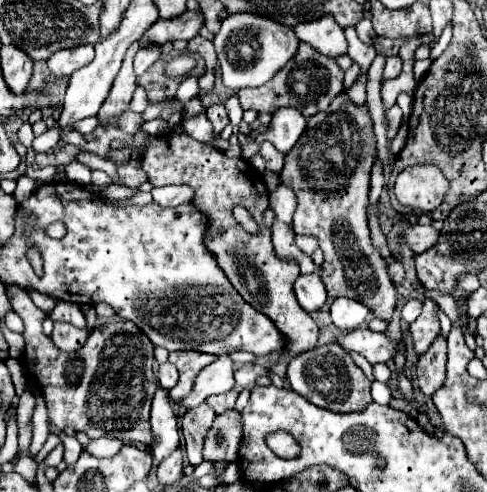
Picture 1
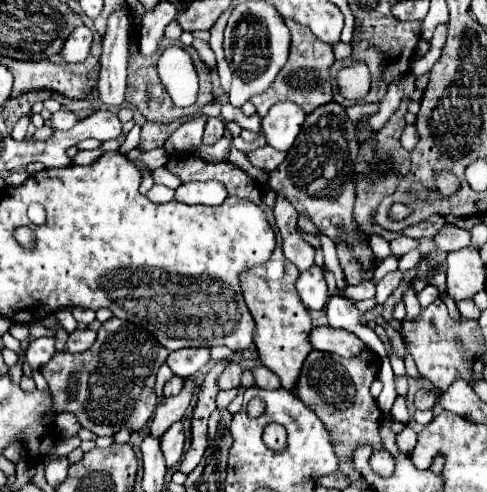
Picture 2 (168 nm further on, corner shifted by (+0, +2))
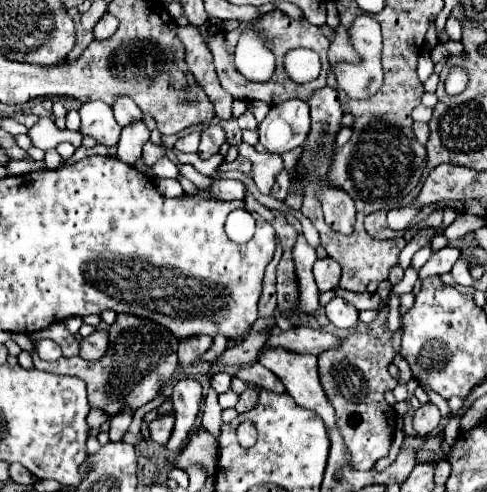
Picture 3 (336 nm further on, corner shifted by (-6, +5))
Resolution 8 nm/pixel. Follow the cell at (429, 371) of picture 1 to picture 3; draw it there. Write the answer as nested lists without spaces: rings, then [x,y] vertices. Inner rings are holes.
[[[421,405],[413,417],[413,429],[419,437],[429,437],[439,429],[441,413],[435,405]]]

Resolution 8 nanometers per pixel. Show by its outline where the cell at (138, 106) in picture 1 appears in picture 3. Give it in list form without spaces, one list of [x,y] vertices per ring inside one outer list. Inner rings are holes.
[[[133,123],[123,129],[121,141],[117,145],[117,159],[135,165],[135,161],[141,159],[143,145],[149,141],[149,129],[145,123]]]

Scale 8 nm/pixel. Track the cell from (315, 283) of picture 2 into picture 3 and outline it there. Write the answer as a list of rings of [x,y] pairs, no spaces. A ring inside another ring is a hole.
[[[331,257],[325,259],[317,259],[313,265],[313,275],[315,275],[315,283],[319,287],[321,293],[331,291],[339,285],[339,277],[341,277],[341,269],[339,263]]]

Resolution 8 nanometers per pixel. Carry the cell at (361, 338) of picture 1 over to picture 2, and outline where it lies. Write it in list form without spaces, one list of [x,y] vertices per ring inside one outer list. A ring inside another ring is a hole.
[[[331,326],[313,328],[309,340],[311,340],[315,350],[335,352],[335,354],[339,354],[343,358],[359,356],[367,348],[367,344],[363,344],[363,340],[353,336],[353,332],[345,332],[345,330],[331,328]]]

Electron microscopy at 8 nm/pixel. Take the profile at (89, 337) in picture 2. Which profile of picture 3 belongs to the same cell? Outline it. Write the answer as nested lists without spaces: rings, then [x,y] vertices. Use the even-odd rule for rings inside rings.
[[[95,331],[95,333],[91,333],[89,337],[85,337],[81,341],[81,353],[79,353],[79,357],[87,359],[87,361],[97,361],[107,351],[107,341],[109,341],[109,333],[107,331]]]

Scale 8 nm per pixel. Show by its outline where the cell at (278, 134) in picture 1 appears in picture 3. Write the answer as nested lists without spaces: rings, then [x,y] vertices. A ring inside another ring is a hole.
[[[299,99],[273,105],[259,125],[261,145],[271,153],[285,153],[305,143],[311,127],[309,105]]]

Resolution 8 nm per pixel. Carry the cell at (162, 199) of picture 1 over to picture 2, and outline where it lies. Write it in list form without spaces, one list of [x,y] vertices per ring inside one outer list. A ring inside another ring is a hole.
[[[187,182],[175,190],[175,200],[185,204],[221,204],[227,198],[227,190],[219,182]]]

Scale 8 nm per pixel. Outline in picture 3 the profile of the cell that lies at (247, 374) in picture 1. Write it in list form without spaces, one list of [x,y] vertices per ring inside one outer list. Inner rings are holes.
[[[215,373],[215,375],[211,377],[211,387],[213,387],[217,393],[229,391],[229,383],[231,383],[231,375],[227,375],[227,373]]]

